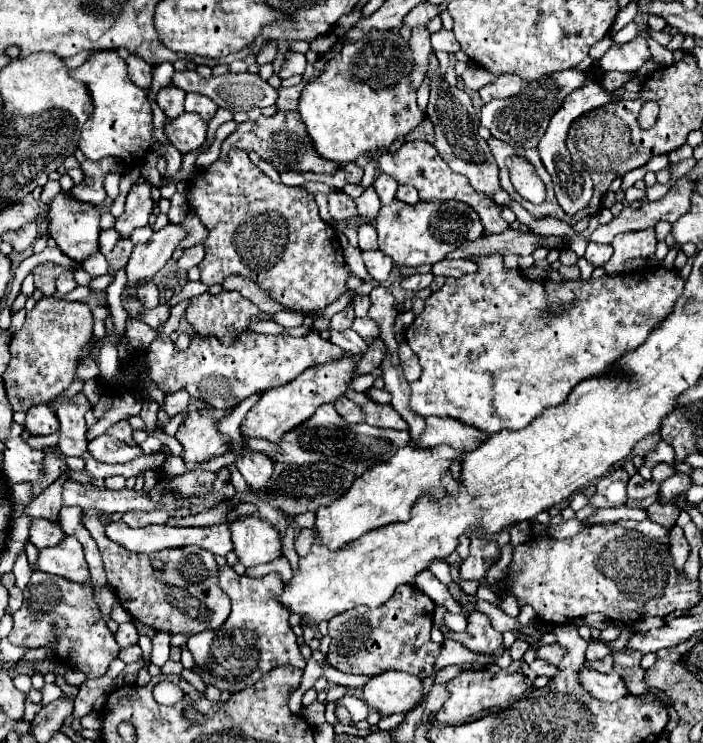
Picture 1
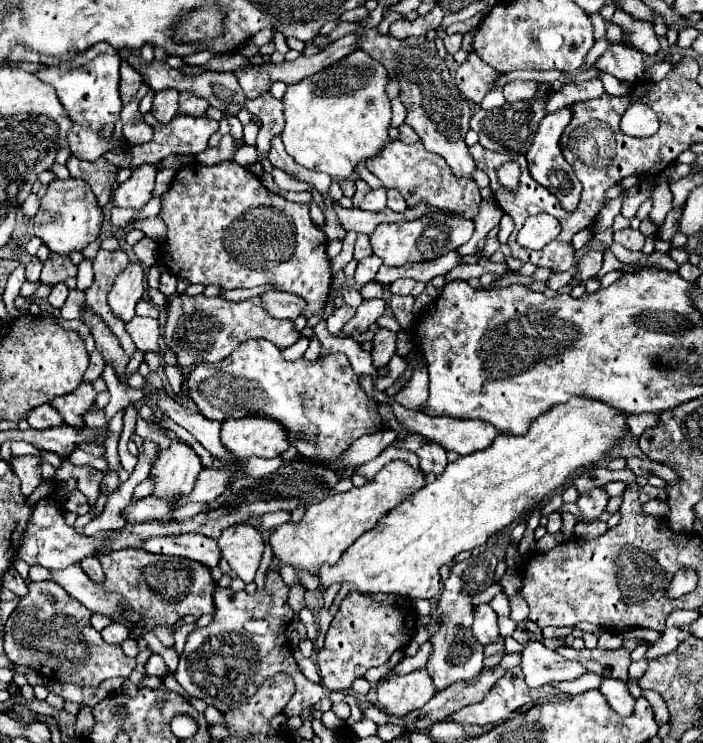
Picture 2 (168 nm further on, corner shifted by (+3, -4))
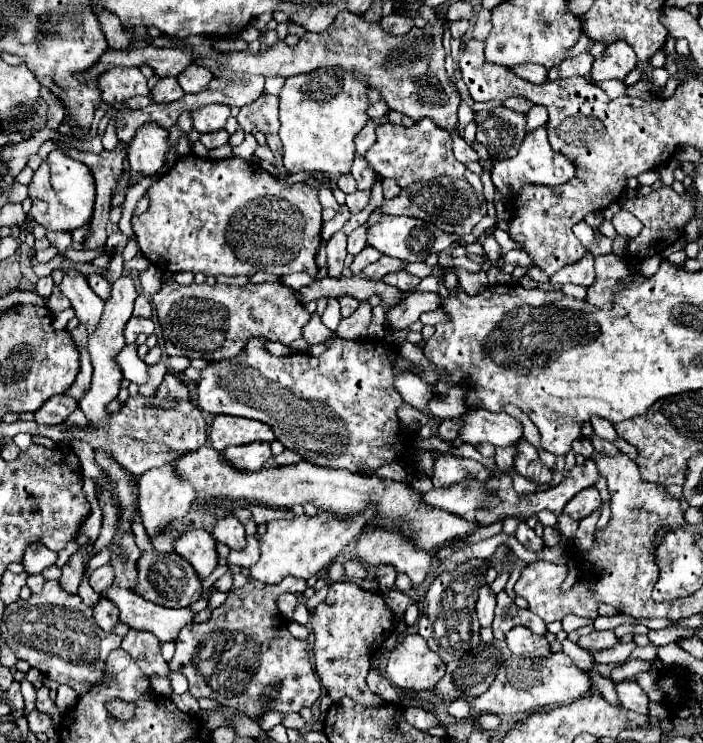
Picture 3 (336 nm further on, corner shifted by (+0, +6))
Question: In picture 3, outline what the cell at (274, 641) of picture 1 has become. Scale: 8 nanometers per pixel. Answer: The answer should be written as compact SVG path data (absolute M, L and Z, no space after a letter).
M287 576L279 584L265 584L261 590L253 584L247 584L243 588L227 592L227 600L211 612L209 620L203 624L189 624L189 628L183 628L179 632L179 638L175 642L177 650L173 660L169 662L169 668L173 672L181 672L189 680L189 692L195 698L213 698L223 706L237 708L245 714L263 714L265 704L259 702L259 696L265 694L265 688L271 684L279 684L281 690L277 694L277 700L271 704L277 712L301 712L303 708L311 708L319 696L321 696L321 682L311 666L309 658L308 641L293 637L285 627L283 616L279 616L277 598L287 592L303 592L307 590L305 580L297 580L293 576Z

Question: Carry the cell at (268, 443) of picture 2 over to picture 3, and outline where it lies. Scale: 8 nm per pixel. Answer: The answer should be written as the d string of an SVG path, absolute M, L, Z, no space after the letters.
M215 416L209 438L213 440L215 450L225 450L227 446L243 446L251 442L275 440L269 424L261 424L259 420L249 420L241 416Z

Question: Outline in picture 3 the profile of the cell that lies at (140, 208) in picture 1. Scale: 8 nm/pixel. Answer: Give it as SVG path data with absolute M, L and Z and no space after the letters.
M145 124L137 130L135 138L131 140L131 144L127 144L127 158L129 158L129 178L135 176L151 176L157 170L161 170L163 162L165 162L165 152L167 152L169 144L167 144L167 130L157 126L157 124Z

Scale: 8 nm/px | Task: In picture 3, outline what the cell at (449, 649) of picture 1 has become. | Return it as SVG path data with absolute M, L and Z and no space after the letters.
M503 590L501 594L497 594L497 608L495 608L493 630L509 632L509 628L517 625L527 626L527 628L532 632L537 632L537 634L547 634L545 622L528 609L517 608L513 598Z

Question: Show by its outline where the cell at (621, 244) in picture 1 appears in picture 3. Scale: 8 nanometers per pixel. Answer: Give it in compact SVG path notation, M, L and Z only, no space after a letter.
M621 210L619 214L615 214L611 222L613 222L615 230L617 230L623 238L627 238L627 240L631 240L633 236L637 236L637 234L641 232L641 228L643 228L643 224L641 224L631 212L627 212L627 210Z

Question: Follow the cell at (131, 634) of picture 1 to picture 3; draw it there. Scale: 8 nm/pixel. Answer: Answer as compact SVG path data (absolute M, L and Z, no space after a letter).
M101 598L93 610L93 618L101 630L113 632L113 628L119 624L119 610L111 600Z

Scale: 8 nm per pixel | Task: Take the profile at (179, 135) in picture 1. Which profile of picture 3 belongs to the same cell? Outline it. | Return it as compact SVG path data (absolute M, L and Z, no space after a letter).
M209 104L209 106L201 106L199 110L191 112L193 118L193 128L199 134L207 134L207 132L217 132L225 128L225 122L229 118L229 108L225 104Z

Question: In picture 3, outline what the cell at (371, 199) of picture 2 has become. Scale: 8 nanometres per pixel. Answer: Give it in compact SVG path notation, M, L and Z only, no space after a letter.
M357 190L357 192L347 196L347 206L351 208L351 212L359 212L359 210L363 210L369 204L369 200L371 200L371 190L369 192L365 192L365 190L359 192Z

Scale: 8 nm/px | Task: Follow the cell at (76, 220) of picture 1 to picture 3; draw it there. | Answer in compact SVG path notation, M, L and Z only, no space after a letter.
M53 150L43 160L43 164L39 166L29 184L29 196L33 200L33 208L29 212L31 218L47 230L73 232L75 228L89 226L89 220L93 218L95 204L93 176L85 164L65 156L61 150Z

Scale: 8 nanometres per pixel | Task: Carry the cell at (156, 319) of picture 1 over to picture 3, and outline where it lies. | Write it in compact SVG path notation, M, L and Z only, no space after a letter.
M133 316L133 318L127 322L127 326L125 326L125 342L127 342L127 344L135 344L137 334L145 332L147 336L151 336L151 334L153 334L153 328L155 328L155 326L153 326L153 320Z

